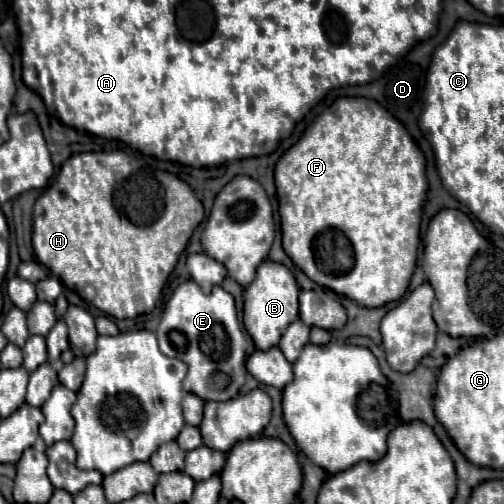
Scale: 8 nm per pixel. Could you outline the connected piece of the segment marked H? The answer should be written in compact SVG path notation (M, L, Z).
M122 150L109 152L85 152L71 156L57 176L57 180L41 194L33 212L33 250L37 260L45 264L53 276L63 280L63 284L77 292L87 304L103 310L105 314L123 320L147 314L155 308L161 290L173 272L179 254L185 250L193 230L203 220L203 204L193 194L187 182L179 180L169 172L159 172L159 180L165 188L165 214L150 226L131 224L113 204L116 185L127 179L131 173L131 160Z

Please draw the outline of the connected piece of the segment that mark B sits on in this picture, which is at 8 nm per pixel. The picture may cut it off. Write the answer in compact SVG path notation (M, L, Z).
M265 260L265 264L261 264L261 268L257 268L257 276L255 276L253 284L249 284L245 288L243 324L259 350L269 350L269 348L277 346L285 328L293 320L299 318L297 294L299 294L299 286L295 282L295 276L283 264Z

